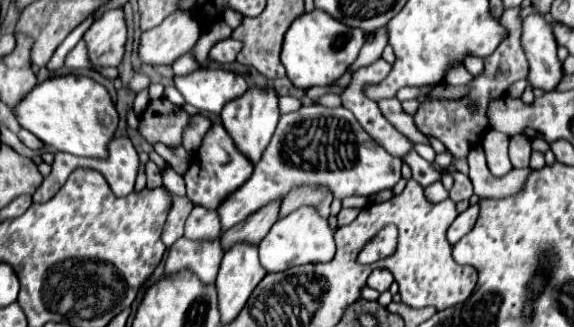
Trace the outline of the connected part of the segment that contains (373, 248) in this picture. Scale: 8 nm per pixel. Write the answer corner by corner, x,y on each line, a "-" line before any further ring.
386,226
376,238
372,238
372,242
366,244
366,248
358,256
358,262
362,262
362,264
376,262
376,260
392,254
394,248
396,248
396,228

